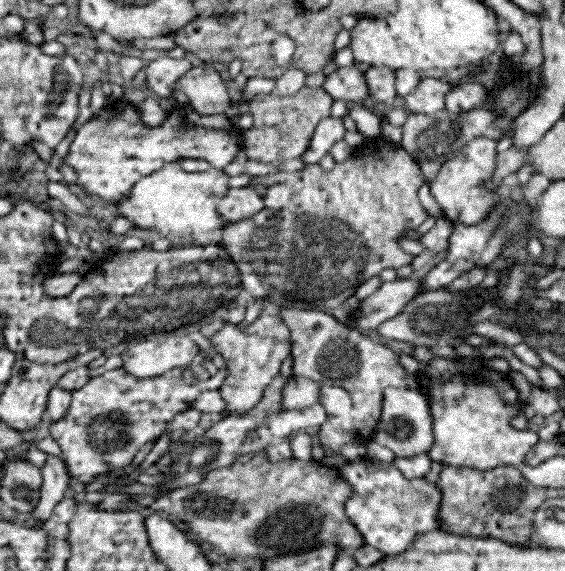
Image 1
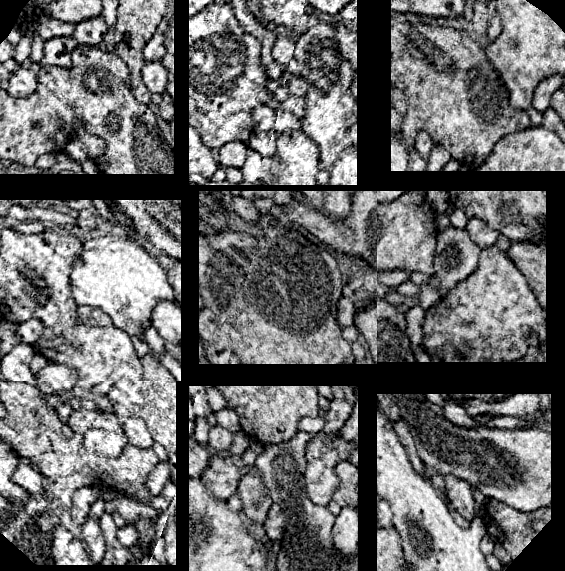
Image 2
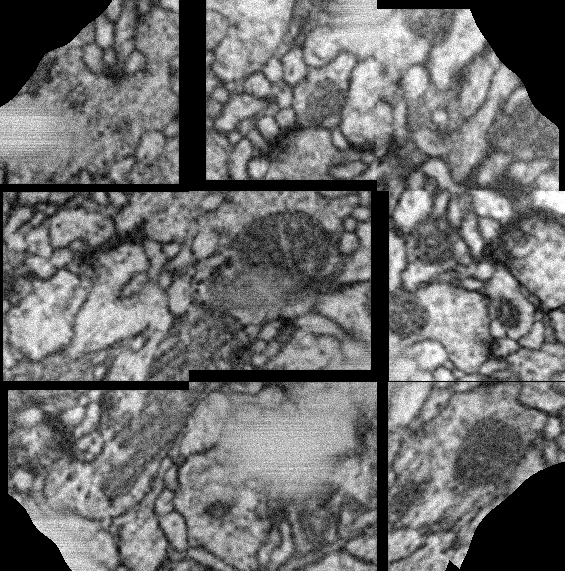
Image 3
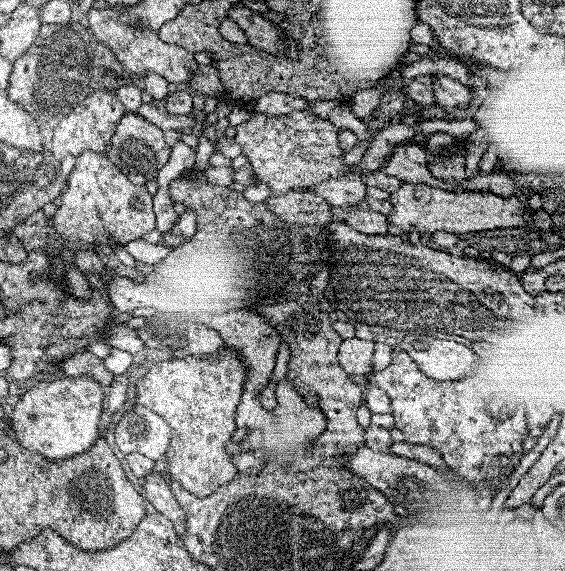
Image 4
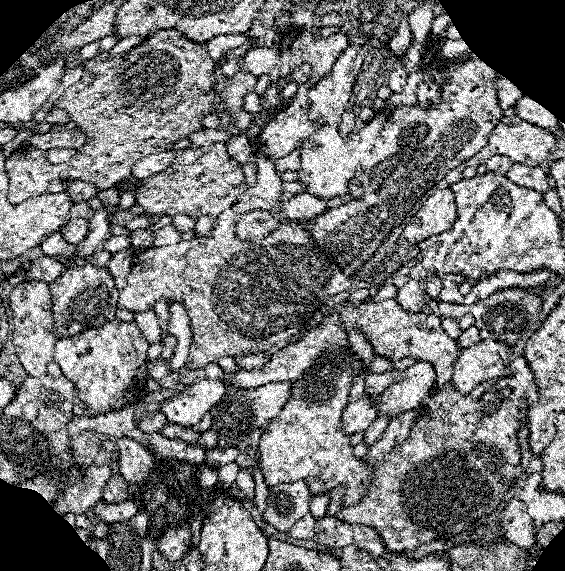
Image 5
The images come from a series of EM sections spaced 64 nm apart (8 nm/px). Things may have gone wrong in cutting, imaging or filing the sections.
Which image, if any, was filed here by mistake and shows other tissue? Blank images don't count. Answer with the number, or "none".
none

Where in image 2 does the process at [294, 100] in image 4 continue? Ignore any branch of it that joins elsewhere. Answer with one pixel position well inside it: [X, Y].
[137, 431]

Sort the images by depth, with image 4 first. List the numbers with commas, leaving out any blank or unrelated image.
4, 5, 3, 1, 2

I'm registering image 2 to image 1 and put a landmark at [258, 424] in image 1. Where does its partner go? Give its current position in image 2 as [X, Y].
[343, 124]

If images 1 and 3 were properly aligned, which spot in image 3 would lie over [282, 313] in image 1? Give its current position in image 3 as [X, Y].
[296, 310]

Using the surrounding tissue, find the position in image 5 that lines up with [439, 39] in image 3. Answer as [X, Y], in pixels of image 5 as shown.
[44, 453]

